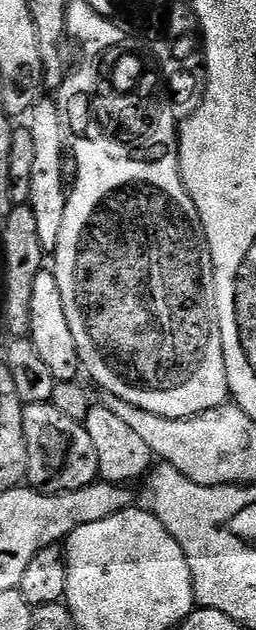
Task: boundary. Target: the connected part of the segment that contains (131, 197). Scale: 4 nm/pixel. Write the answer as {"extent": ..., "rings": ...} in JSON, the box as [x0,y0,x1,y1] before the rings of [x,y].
{"extent":[51,117,230,418],"rings":[[[165,117],[159,136],[161,147],[155,156],[147,160],[129,158],[122,150],[111,145],[111,140],[104,133],[93,130],[89,122],[77,122],[73,126],[73,134],[77,139],[71,142],[71,158],[77,161],[77,179],[72,179],[71,189],[65,200],[63,212],[63,228],[59,232],[59,244],[52,255],[51,269],[59,280],[59,292],[63,292],[63,309],[67,311],[67,324],[71,324],[71,336],[75,336],[75,348],[79,348],[79,356],[84,373],[90,374],[103,389],[106,395],[127,400],[127,404],[135,404],[147,412],[155,412],[168,418],[190,418],[196,414],[207,412],[216,406],[226,405],[230,397],[227,368],[223,360],[223,340],[219,332],[219,312],[215,300],[215,272],[211,260],[211,248],[207,244],[205,229],[201,223],[199,212],[187,192],[181,179],[181,160],[179,157],[179,118]]]}

